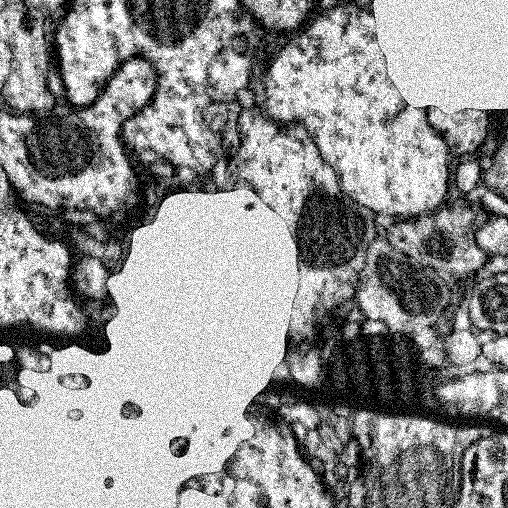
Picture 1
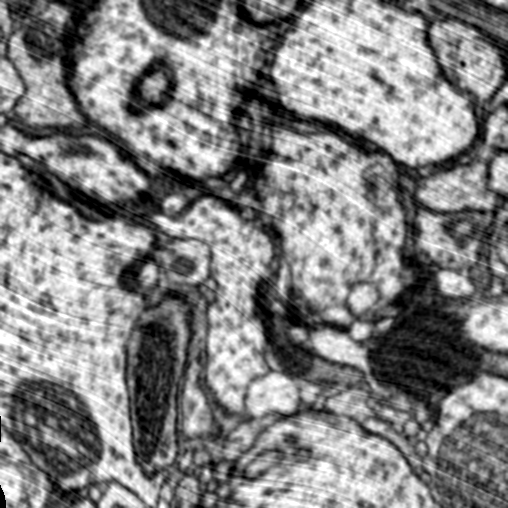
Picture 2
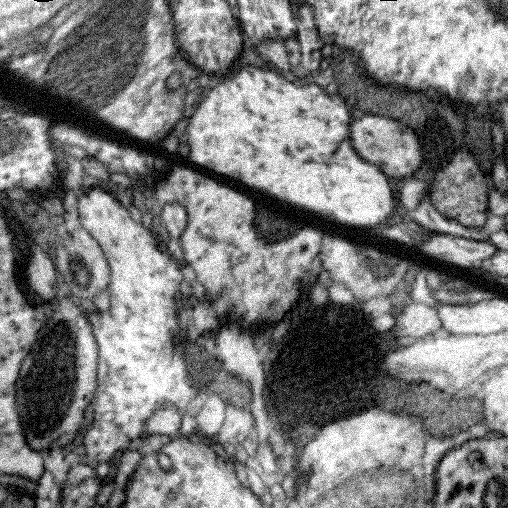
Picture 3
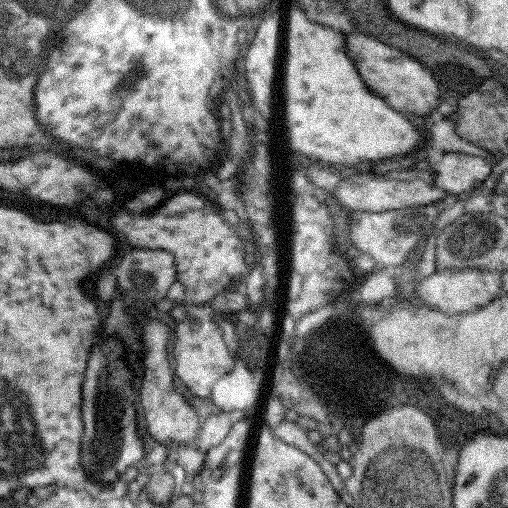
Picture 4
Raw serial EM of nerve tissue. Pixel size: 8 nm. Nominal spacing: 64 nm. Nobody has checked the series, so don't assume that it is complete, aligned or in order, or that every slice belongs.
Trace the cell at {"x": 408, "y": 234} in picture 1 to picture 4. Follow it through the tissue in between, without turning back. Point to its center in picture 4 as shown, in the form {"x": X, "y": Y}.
{"x": 373, "y": 193}

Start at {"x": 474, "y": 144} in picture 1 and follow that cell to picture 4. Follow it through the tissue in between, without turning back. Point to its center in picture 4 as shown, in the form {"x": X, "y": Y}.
{"x": 400, "y": 79}

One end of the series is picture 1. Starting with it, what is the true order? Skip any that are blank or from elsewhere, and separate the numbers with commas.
1, 3, 2, 4

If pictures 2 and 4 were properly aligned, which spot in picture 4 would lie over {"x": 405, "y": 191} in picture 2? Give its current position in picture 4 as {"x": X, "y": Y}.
{"x": 331, "y": 192}

